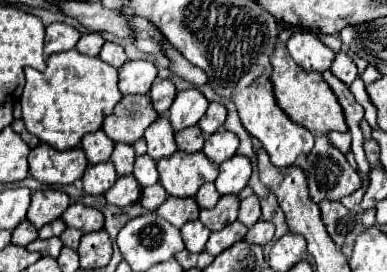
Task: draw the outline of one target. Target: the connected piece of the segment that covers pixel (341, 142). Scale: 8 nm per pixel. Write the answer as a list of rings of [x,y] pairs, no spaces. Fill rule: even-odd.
[[[330,133],[328,139],[330,139],[332,145],[338,147],[344,155],[350,153],[350,135],[348,135],[348,133],[346,133],[346,135],[344,135],[344,133]]]

